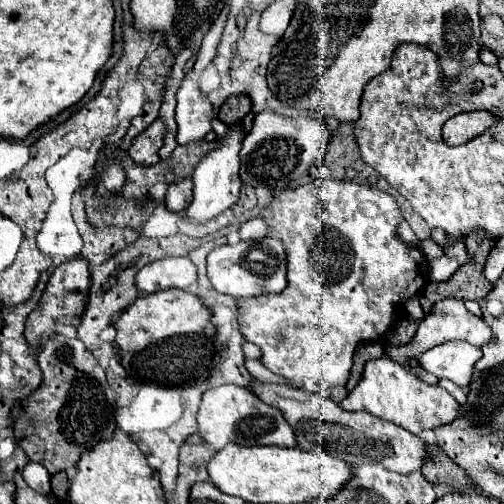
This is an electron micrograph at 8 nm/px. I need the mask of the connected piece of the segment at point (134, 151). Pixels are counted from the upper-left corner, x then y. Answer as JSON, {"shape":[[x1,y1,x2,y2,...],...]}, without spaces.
{"shape":[[157,118,147,130,143,130,127,148,127,154,137,164,155,164,159,162,159,148,163,146,165,124]]}

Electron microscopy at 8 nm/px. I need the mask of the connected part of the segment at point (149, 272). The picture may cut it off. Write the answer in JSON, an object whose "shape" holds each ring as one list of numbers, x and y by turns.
{"shape":[[187,256,163,258,151,262,139,270,141,280,137,280,137,290,141,294,153,294,165,288,189,290,197,282,197,268]]}

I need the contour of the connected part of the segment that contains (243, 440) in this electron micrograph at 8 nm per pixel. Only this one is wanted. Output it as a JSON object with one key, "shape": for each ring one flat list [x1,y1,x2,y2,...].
{"shape":[[225,384,217,388,209,388,203,394,199,414,199,436,205,440,205,444,211,444,215,450,221,450,229,442,237,442,243,446,295,446,295,430,287,424,283,412,279,408,265,404,249,386,235,386]]}

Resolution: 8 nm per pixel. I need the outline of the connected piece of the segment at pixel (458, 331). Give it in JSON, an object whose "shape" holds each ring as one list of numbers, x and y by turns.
{"shape":[[439,300,433,304,431,312,421,320,421,324,419,324,419,328,417,328,411,341,402,346,387,347,385,354,399,364,407,364,409,360,415,360,419,356,419,352,425,352,427,348,439,346,439,344,449,342,449,340,465,340,473,346,483,346,491,340,491,328,487,326,487,322,481,316,471,314,461,300]]}

